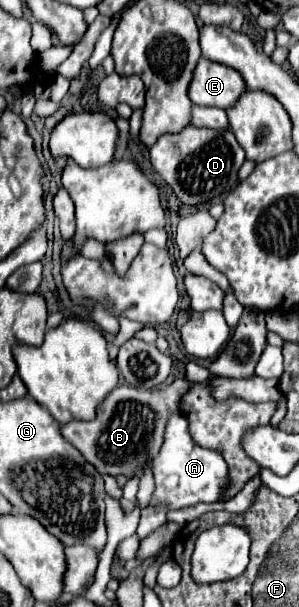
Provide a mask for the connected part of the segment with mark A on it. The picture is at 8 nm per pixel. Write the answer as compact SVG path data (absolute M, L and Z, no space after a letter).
M171 413L165 427L163 445L153 459L153 477L155 477L155 491L151 495L151 501L145 509L159 509L161 505L167 505L169 511L185 509L197 503L215 503L221 499L221 493L227 485L227 463L221 457L221 453L199 447L191 441L187 423L181 415Z

